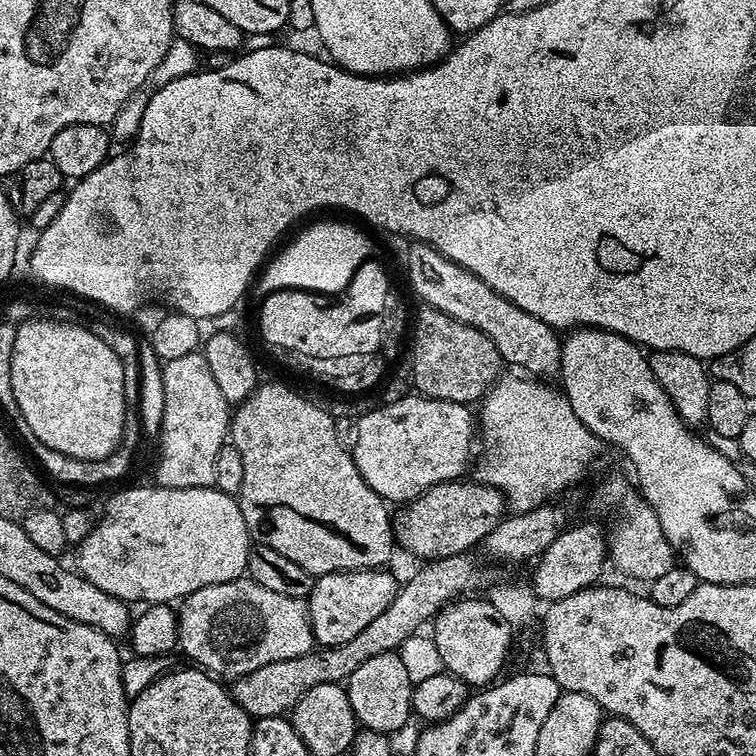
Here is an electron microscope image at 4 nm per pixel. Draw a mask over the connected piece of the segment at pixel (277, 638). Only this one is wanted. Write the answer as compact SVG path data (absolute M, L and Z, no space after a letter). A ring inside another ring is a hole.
M251 578L231 580L230 582L222 582L214 586L202 586L202 590L194 590L189 596L179 601L176 621L178 622L179 651L181 653L184 651L192 659L189 661L193 665L199 666L203 671L217 678L223 678L228 682L235 680L237 676L250 674L250 670L258 670L261 666L270 666L270 662L283 662L285 658L298 658L298 654L306 654L307 652L313 651L314 648L312 619L308 613L307 599L299 600L298 598L290 598L286 594L278 594L275 590L266 590L266 586L258 586L258 582L254 582Z

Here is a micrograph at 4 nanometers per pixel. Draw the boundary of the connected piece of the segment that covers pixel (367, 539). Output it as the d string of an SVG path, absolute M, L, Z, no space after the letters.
M264 384L257 386L243 402L235 405L230 416L230 443L242 454L242 490L238 494L238 503L242 510L242 518L248 527L249 537L262 546L270 546L270 550L278 550L278 554L290 558L302 570L306 570L312 577L325 576L331 572L353 572L359 568L384 568L387 560L392 556L394 537L392 535L393 517L388 516L389 505L377 492L370 490L358 474L358 466L354 462L351 451L340 441L340 432L336 429L336 420L324 408L319 408L312 400L299 396L292 388L284 384Z

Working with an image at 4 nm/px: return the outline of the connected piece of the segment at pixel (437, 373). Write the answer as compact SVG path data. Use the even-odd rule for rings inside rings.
M420 306L412 328L410 324L410 336L411 332L410 380L419 395L472 406L483 401L488 389L500 379L502 361L498 346L482 330L474 330L474 326L466 326L466 322L458 322L458 318L450 318L450 314L442 314L437 308Z

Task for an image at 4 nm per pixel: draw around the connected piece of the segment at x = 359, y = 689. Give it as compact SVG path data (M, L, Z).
M399 651L377 654L367 662L362 662L362 666L350 674L346 687L350 706L361 729L393 734L392 732L402 731L407 726L408 719L413 719L414 686L410 682L410 674L406 674L406 666L402 663Z

